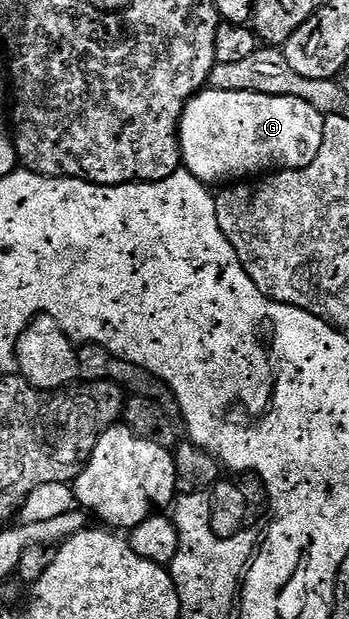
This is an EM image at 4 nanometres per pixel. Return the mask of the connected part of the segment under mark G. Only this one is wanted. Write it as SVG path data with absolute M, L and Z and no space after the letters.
M207 87L191 98L191 102L185 107L179 128L181 161L186 172L194 173L208 186L216 187L215 185L222 186L224 183L239 183L252 175L309 167L309 163L317 159L317 151L321 151L323 146L325 115L305 99L261 95L253 91L221 91Z

